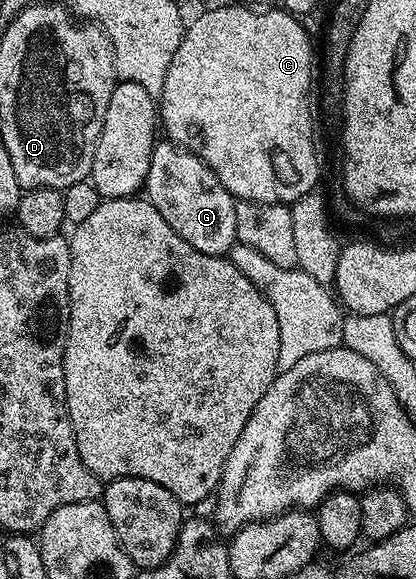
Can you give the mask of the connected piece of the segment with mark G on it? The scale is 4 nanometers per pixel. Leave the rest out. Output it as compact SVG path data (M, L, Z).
M169 138L155 143L144 196L152 206L156 206L156 210L160 210L164 222L168 222L168 226L188 242L188 246L196 246L196 250L204 254L226 256L238 239L236 201L230 191L196 153L181 148Z

